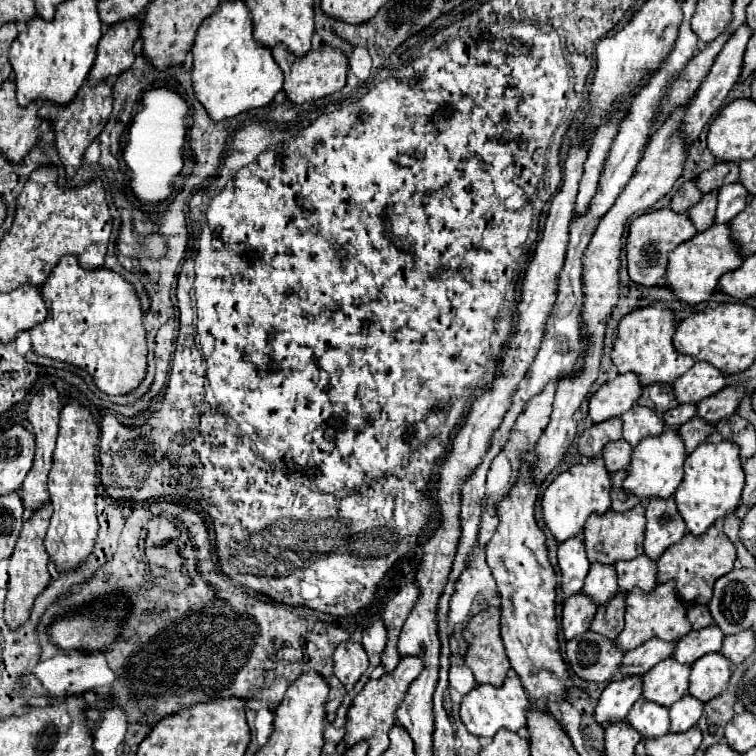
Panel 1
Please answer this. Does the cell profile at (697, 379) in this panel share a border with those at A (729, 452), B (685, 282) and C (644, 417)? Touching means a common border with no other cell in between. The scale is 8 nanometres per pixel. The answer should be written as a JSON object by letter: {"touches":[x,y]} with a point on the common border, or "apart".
{"A":"apart","B":"apart","C":"apart"}

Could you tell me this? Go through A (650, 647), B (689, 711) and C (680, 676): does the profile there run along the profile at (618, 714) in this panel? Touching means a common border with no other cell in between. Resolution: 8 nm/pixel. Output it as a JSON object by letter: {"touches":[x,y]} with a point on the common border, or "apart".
{"A":{"touches":[630,675]},"B":"apart","C":{"touches":[641,687]}}

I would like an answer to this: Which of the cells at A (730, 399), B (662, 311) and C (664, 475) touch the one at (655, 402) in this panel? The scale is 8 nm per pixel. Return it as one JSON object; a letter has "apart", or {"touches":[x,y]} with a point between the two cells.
{"A":"apart","B":{"touches":[657,383]},"C":"apart"}

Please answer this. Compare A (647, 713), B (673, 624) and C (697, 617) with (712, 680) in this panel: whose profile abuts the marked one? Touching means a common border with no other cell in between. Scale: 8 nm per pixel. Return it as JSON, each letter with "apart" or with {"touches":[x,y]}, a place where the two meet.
{"A":"apart","B":"apart","C":"apart"}

